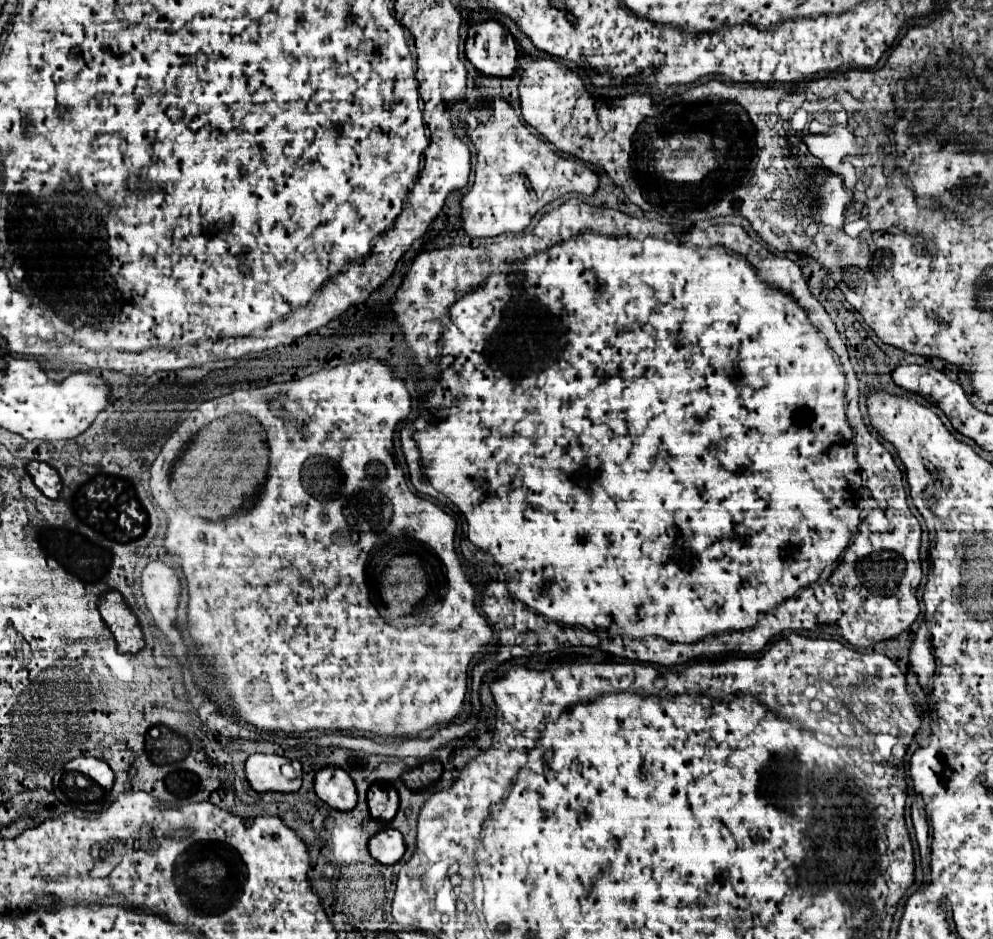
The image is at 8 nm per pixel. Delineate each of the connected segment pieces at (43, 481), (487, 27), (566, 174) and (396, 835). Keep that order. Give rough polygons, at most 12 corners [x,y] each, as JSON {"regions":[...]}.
{"regions":[[[30,462],[28,474],[52,500],[60,496],[62,480],[46,462]],[[498,20],[470,26],[466,56],[482,74],[510,78],[518,48]],[[502,96],[460,110],[476,180],[470,238],[524,232],[598,174],[532,134]],[[376,832],[368,842],[372,858],[386,866],[404,856],[402,834]]]}

